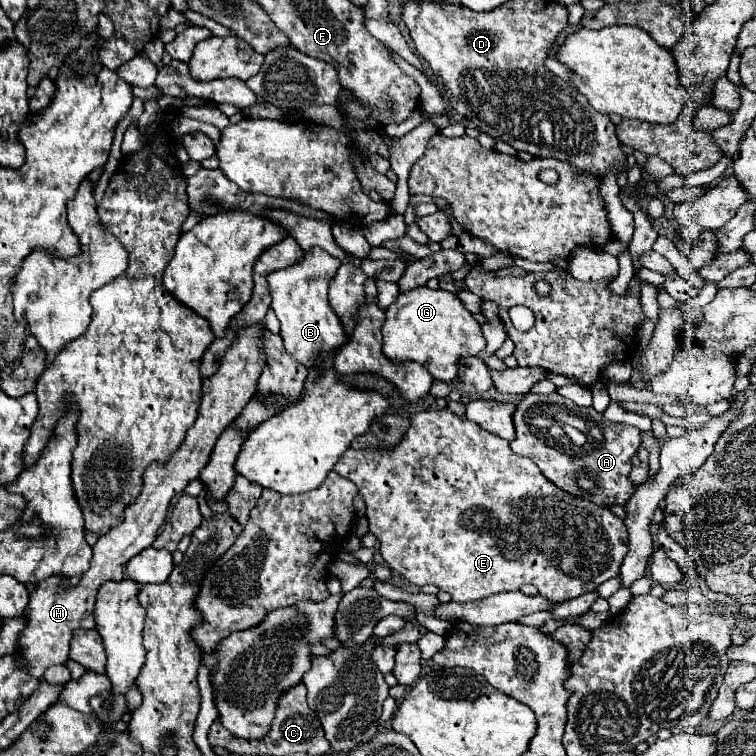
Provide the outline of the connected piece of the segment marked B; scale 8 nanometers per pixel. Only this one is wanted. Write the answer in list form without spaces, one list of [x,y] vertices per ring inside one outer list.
[[[314,247],[304,255],[304,259],[298,265],[274,271],[268,275],[268,285],[270,285],[270,295],[272,295],[272,309],[280,321],[280,337],[284,341],[284,347],[294,359],[298,359],[302,365],[308,367],[308,379],[304,383],[304,393],[302,399],[288,409],[280,411],[276,417],[266,419],[262,425],[252,431],[244,445],[242,451],[236,459],[236,471],[242,473],[246,479],[266,487],[274,489],[278,493],[290,495],[290,493],[306,493],[312,489],[318,489],[340,455],[350,447],[352,439],[366,433],[370,429],[370,423],[374,419],[386,415],[390,401],[386,395],[380,391],[360,391],[356,387],[350,387],[342,381],[342,377],[334,371],[334,355],[336,351],[346,343],[346,331],[342,327],[342,321],[336,317],[336,311],[328,303],[328,285],[330,279],[334,277],[340,261],[334,259],[332,255],[326,255],[320,247]]]

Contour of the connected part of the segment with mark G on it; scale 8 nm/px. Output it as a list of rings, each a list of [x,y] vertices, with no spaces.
[[[426,285],[416,287],[414,291],[402,291],[398,299],[386,309],[382,337],[382,351],[388,359],[396,363],[408,359],[418,361],[432,373],[434,379],[446,383],[456,377],[462,357],[478,355],[486,347],[480,323],[466,307],[462,307],[458,295],[444,289],[430,289]]]

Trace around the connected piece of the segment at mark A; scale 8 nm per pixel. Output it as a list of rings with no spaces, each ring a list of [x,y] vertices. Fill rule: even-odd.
[[[528,393],[516,407],[514,425],[516,425],[516,439],[510,443],[512,451],[520,457],[532,459],[534,465],[540,467],[542,475],[548,481],[552,481],[556,487],[560,487],[576,497],[590,499],[596,505],[604,505],[604,507],[608,507],[610,503],[624,505],[628,501],[628,497],[632,495],[634,485],[628,481],[628,473],[632,469],[630,459],[638,453],[638,447],[642,443],[640,429],[604,421],[604,419],[600,419],[600,413],[594,407],[580,407],[558,393],[550,393],[550,395]],[[530,417],[552,417],[558,425],[570,425],[570,427],[578,429],[586,437],[584,447],[578,447],[576,453],[574,451],[570,453],[564,447],[548,445],[544,439],[534,435]],[[580,479],[584,479],[586,483],[582,485]]]

